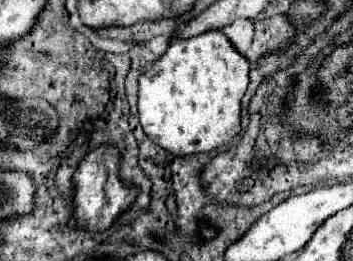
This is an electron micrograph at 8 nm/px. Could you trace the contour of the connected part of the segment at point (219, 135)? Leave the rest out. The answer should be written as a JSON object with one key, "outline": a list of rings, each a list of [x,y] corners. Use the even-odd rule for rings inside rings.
{"outline":[[[211,30],[189,40],[173,40],[153,68],[139,78],[139,120],[143,132],[173,156],[193,156],[231,142],[241,130],[241,98],[249,84],[249,62],[221,30]]]}

